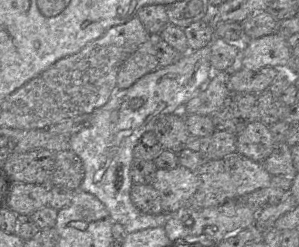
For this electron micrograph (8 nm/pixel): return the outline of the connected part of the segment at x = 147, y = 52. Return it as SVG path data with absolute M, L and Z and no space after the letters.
M151 38L131 54L120 67L117 75L117 89L127 89L158 67L155 38Z

